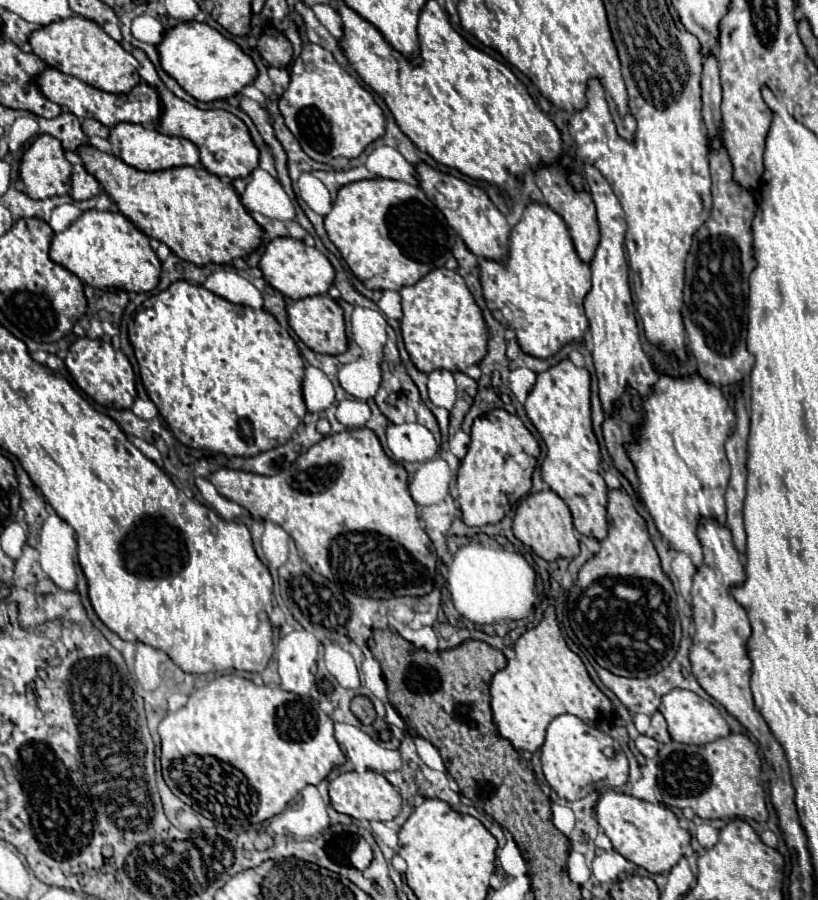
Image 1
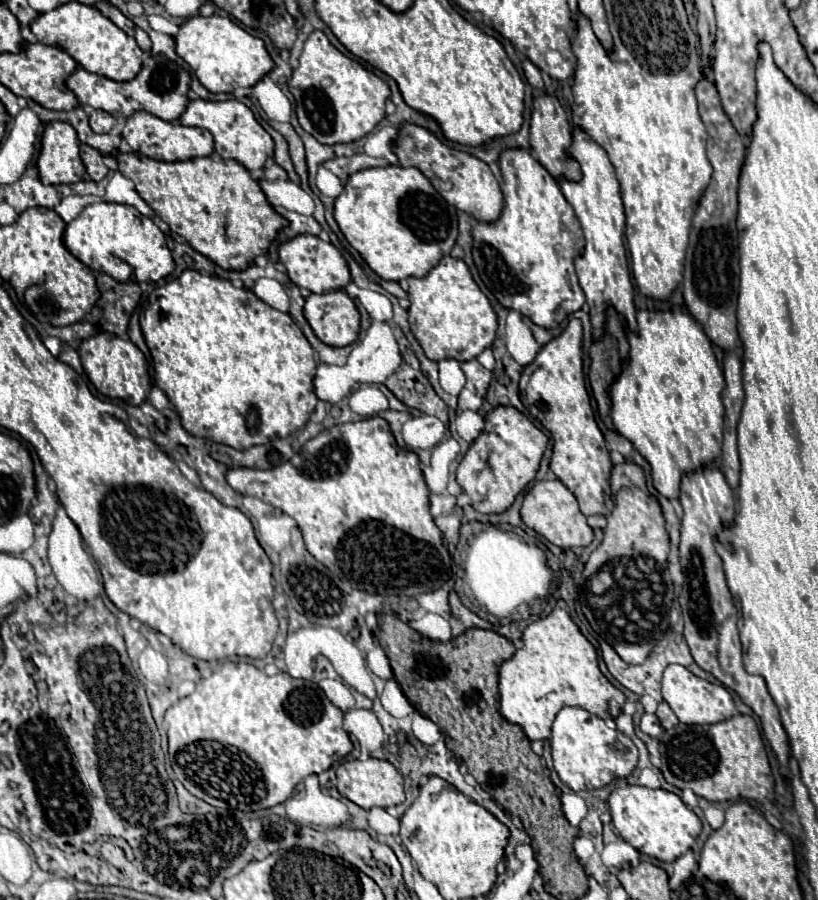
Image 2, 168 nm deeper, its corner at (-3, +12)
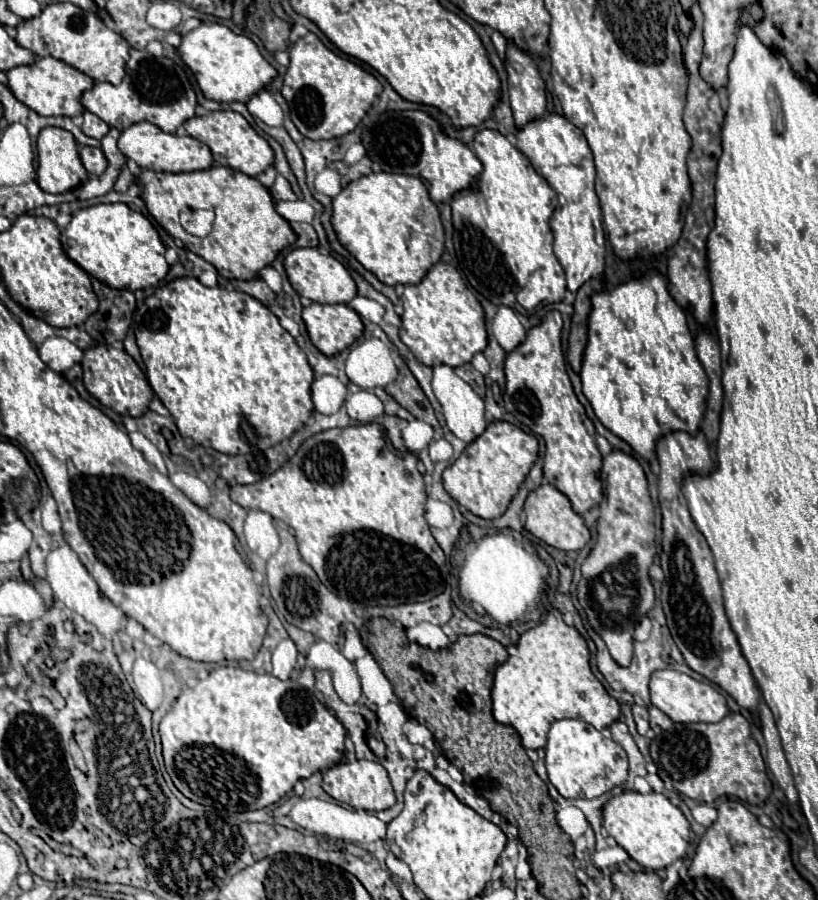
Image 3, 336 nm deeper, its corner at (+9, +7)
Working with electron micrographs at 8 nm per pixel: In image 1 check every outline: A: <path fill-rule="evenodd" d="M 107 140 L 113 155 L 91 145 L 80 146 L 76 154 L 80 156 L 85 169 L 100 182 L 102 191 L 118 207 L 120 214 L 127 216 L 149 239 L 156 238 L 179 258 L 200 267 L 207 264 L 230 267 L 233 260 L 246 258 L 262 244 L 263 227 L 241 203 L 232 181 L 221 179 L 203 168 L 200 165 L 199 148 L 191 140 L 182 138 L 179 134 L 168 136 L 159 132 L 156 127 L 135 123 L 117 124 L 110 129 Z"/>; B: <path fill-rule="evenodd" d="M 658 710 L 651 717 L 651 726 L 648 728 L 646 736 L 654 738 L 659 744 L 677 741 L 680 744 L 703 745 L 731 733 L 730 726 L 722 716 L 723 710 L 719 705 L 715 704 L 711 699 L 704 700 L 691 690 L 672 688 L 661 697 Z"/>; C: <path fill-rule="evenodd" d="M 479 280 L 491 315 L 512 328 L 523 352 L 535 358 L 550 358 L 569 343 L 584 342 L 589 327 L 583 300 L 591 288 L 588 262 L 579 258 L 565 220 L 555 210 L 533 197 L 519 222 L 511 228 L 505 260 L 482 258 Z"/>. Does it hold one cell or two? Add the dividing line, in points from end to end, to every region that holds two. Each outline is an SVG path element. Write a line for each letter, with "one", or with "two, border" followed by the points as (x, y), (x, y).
A: two, border (113, 155), (145, 171), (166, 169), (180, 165), (199, 165)
B: two, border (660, 711), (666, 722), (669, 737), (672, 740)
C: one

